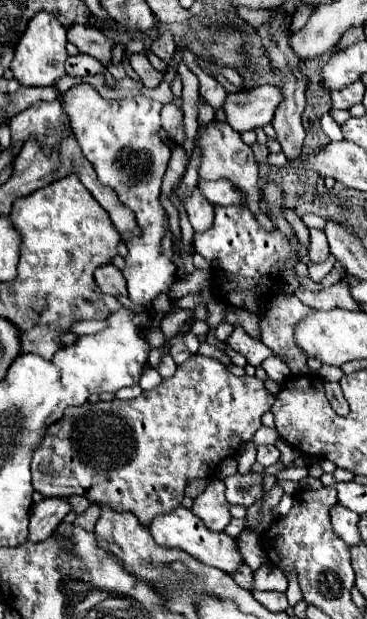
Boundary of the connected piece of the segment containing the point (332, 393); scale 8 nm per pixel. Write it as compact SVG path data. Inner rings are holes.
M325 383L325 391L327 391L327 399L331 403L331 407L337 411L337 415L347 415L349 413L349 405L341 393L339 383Z

